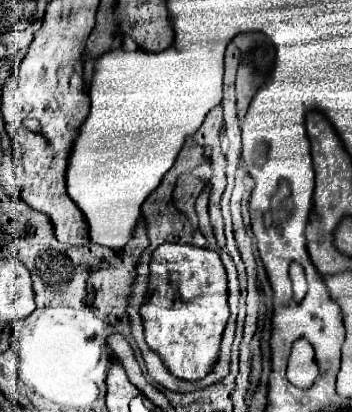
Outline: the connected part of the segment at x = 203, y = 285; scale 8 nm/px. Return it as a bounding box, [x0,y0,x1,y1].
[140,244,230,382]

